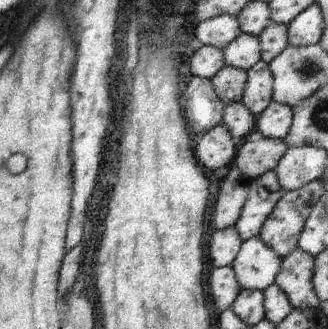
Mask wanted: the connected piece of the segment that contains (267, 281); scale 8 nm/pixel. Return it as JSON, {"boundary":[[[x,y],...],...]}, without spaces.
{"boundary":[[[256,236],[243,241],[230,267],[241,289],[264,291],[275,282],[282,260]]]}

